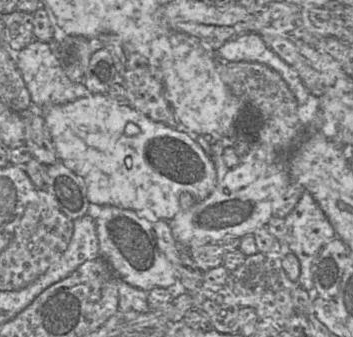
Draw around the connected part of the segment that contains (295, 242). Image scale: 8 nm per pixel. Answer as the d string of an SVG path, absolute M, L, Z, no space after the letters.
M306 190L303 191L294 209L285 217L285 248L294 253L300 263L298 285L305 290L314 289L313 265L321 248L336 237L336 232L313 196Z

